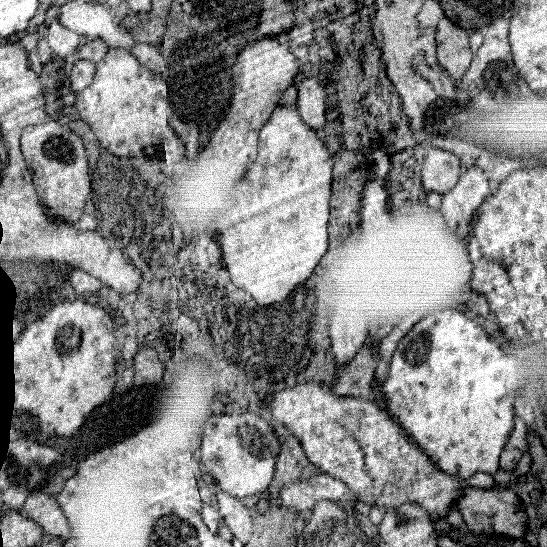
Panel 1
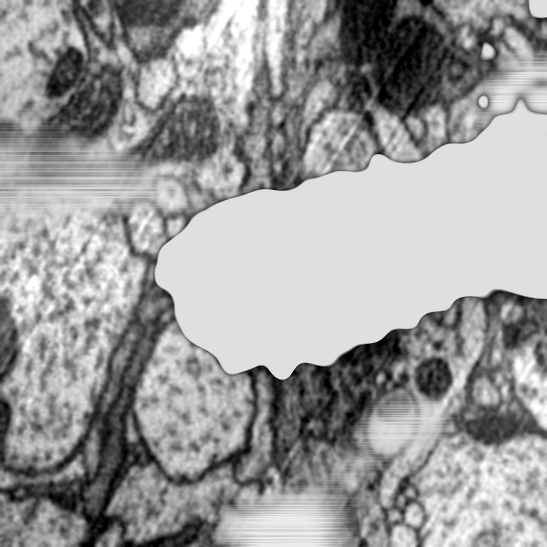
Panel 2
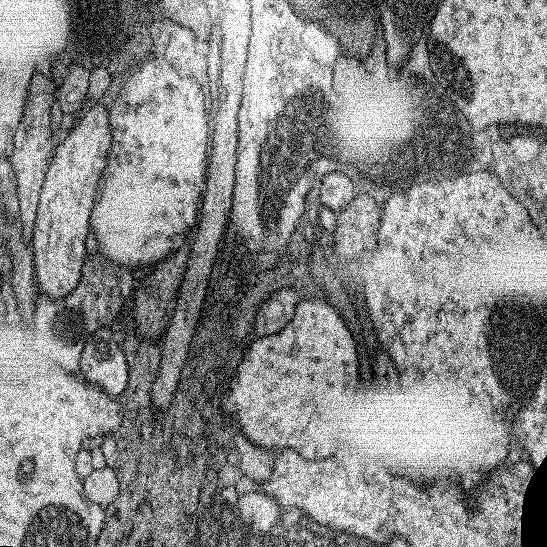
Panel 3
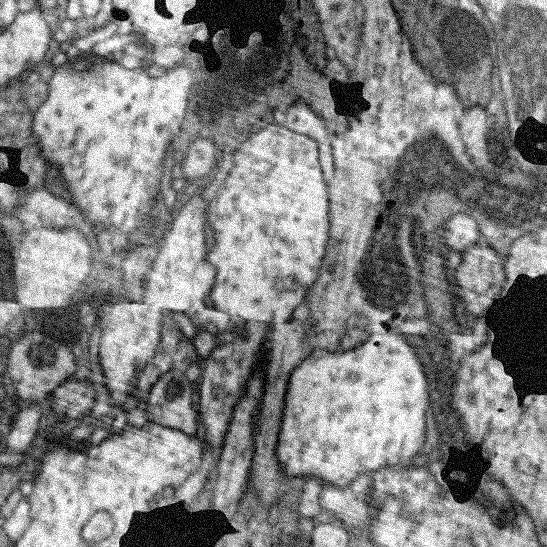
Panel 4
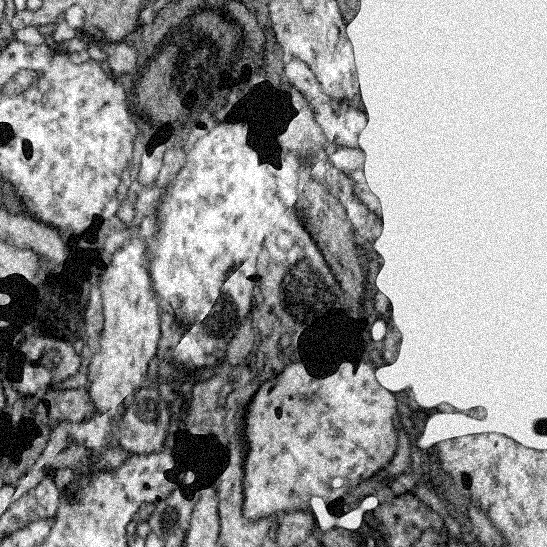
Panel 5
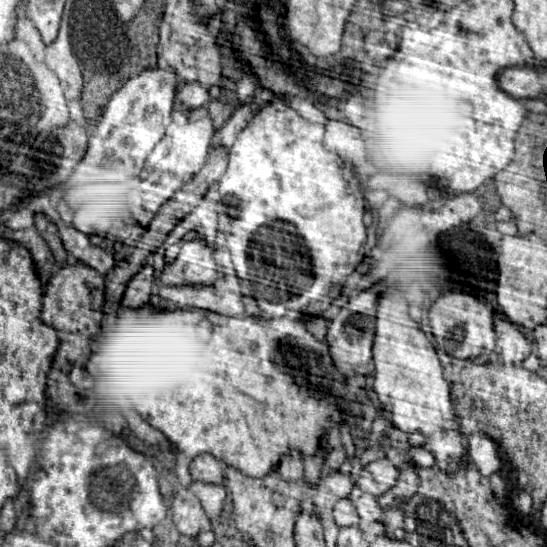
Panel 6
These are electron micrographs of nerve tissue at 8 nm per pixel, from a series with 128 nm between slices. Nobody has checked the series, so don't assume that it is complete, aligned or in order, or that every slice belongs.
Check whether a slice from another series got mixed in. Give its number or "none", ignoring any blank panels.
none

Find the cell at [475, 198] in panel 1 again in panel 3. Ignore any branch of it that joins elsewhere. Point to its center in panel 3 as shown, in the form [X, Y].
[357, 231]

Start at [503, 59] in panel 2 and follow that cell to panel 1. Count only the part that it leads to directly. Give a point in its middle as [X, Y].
[94, 50]

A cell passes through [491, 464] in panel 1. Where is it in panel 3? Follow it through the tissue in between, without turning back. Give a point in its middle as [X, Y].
[296, 391]

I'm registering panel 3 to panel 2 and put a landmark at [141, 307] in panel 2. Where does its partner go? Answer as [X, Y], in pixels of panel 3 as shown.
[359, 291]

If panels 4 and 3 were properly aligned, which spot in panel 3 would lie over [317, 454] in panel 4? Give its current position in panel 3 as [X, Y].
[240, 426]

